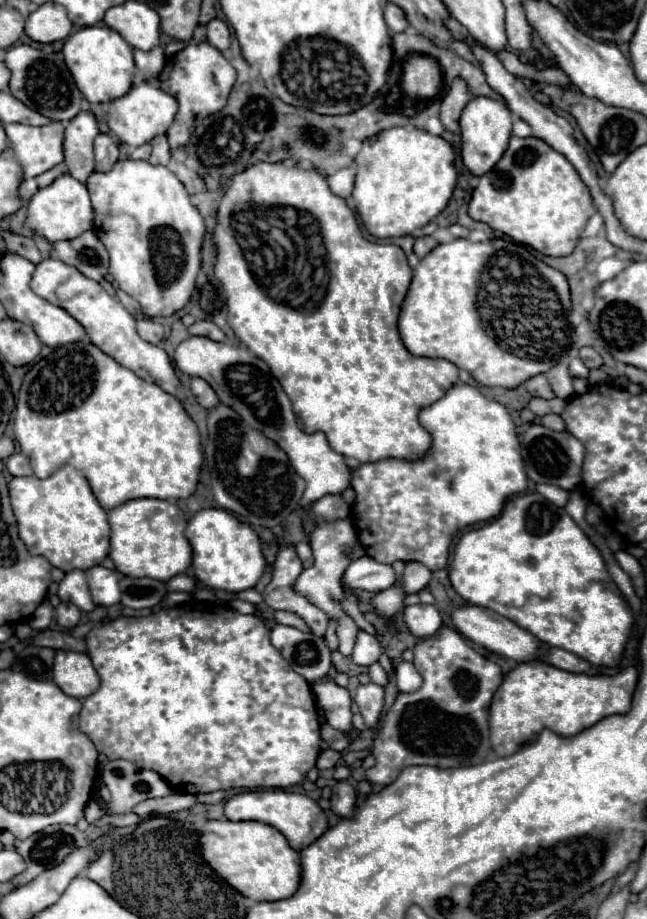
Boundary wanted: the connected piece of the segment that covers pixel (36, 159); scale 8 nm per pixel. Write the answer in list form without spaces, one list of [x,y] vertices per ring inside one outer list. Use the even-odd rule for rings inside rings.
[[[12,123],[4,129],[10,141],[10,149],[14,151],[24,177],[36,177],[64,161],[62,123],[48,123],[40,127]]]

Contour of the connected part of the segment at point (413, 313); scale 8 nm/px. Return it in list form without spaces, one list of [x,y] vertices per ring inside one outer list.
[[[456,239],[434,247],[414,269],[410,289],[402,301],[398,331],[412,355],[442,357],[468,371],[478,385],[514,389],[526,379],[550,371],[570,349],[568,307],[566,277],[536,259],[530,247],[508,239],[494,239],[494,243]]]

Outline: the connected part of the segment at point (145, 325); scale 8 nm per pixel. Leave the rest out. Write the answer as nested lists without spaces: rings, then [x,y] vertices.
[[[140,319],[138,321],[138,335],[144,341],[156,345],[156,343],[160,343],[164,339],[164,327],[160,323],[154,323],[152,319]]]

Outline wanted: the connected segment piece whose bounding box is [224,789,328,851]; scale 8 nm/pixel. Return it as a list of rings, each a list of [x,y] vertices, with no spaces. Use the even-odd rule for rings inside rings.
[[[246,791],[238,793],[232,799],[226,801],[224,815],[230,821],[262,821],[266,825],[276,827],[290,843],[292,849],[302,851],[310,843],[314,843],[326,829],[328,829],[328,819],[326,813],[318,807],[316,801],[312,801],[306,795],[292,793],[292,791]]]

